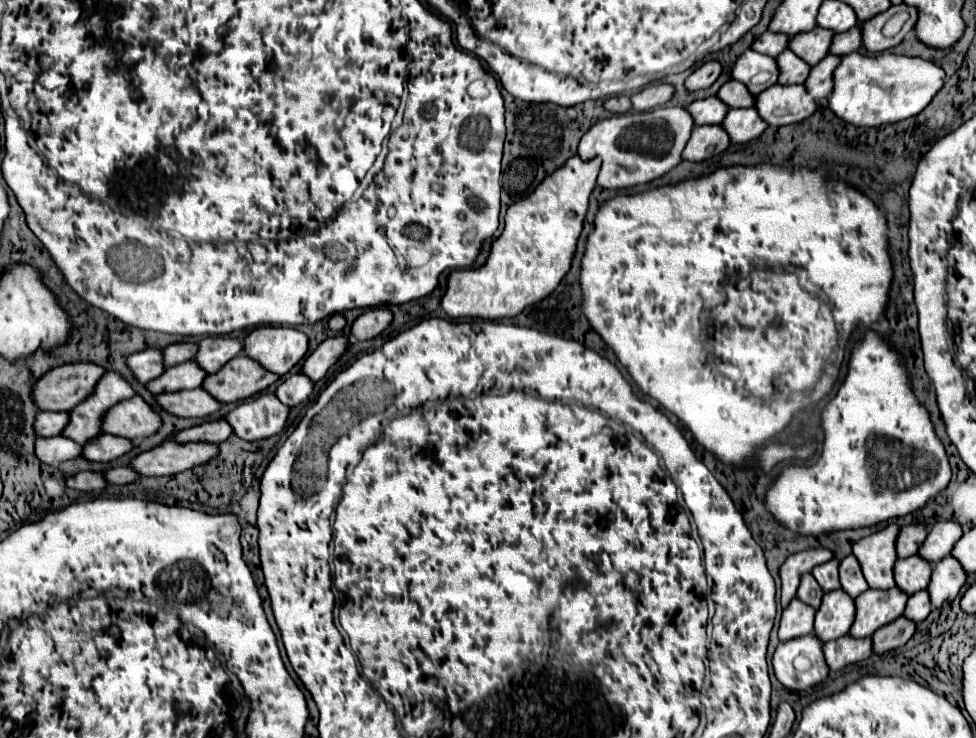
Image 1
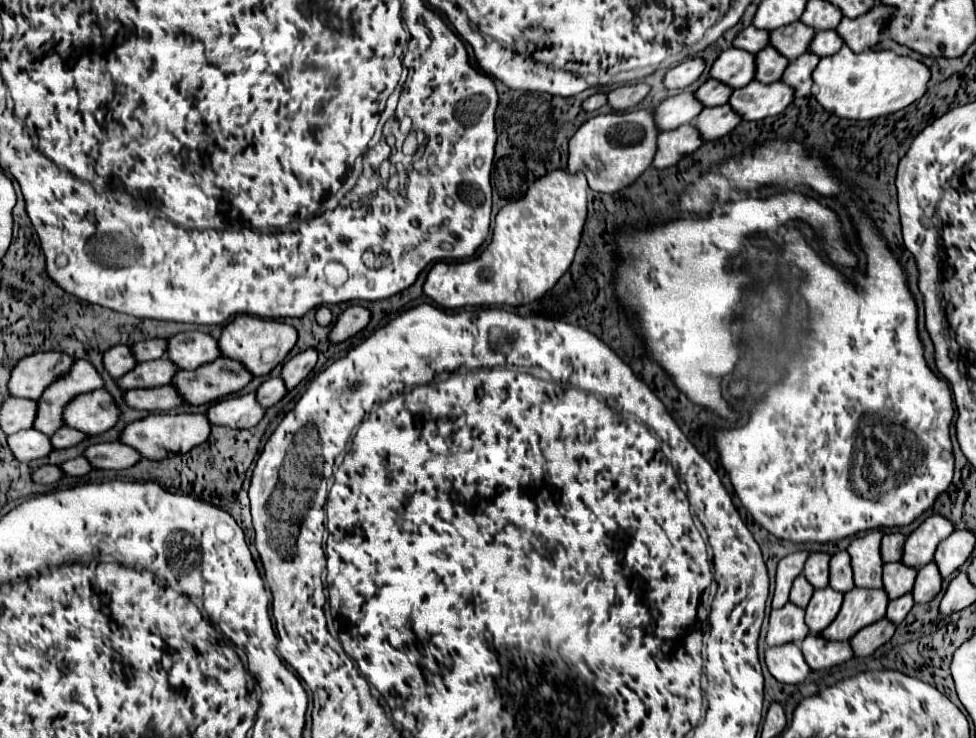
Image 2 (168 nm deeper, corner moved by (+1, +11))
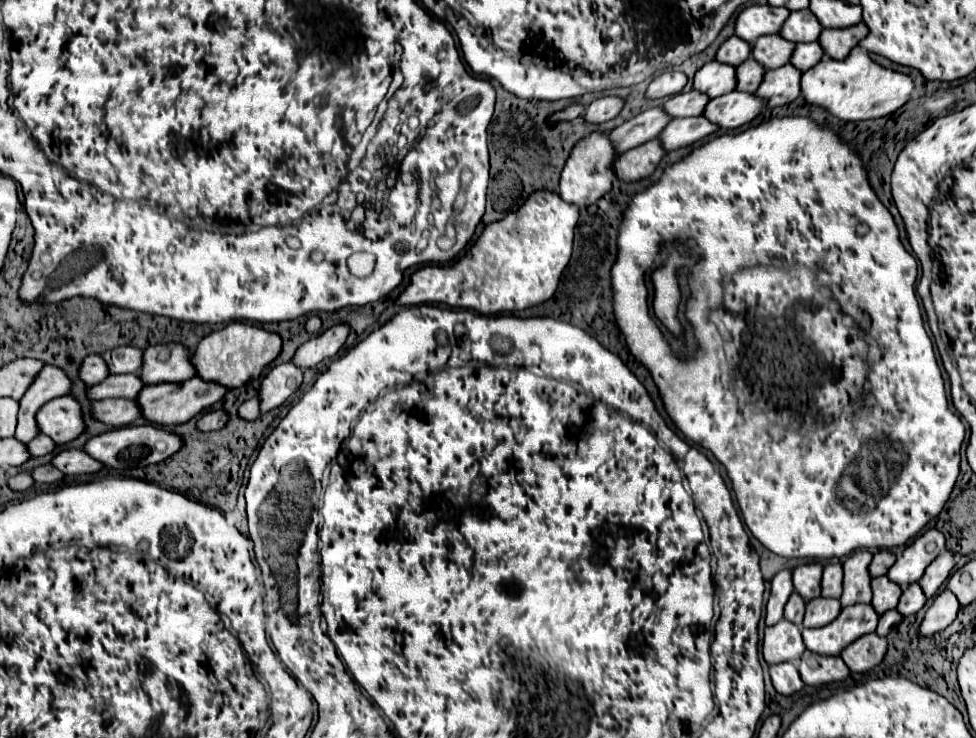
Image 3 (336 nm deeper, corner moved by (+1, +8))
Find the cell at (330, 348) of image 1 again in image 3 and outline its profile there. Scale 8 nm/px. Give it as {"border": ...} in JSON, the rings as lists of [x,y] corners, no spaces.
{"border":[[[290,362],[274,366],[264,380],[260,382],[260,390],[256,392],[260,400],[260,414],[266,414],[278,408],[288,396],[292,396],[302,384],[302,370],[292,366]]]}

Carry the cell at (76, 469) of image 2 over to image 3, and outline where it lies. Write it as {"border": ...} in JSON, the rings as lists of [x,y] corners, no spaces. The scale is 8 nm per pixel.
{"border":[[[44,464],[44,466],[36,466],[32,472],[30,472],[30,476],[32,476],[32,480],[36,482],[36,484],[52,484],[52,482],[56,482],[56,480],[60,480],[64,474],[62,472],[58,472],[56,468],[52,468],[52,464]]]}

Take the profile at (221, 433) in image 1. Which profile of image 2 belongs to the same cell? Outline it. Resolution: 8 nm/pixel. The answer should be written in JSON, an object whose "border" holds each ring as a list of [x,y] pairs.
{"border":[[[156,413],[130,423],[120,435],[120,441],[136,447],[144,459],[162,459],[164,455],[170,453],[190,451],[192,447],[204,443],[208,435],[210,435],[210,421],[206,413]]]}

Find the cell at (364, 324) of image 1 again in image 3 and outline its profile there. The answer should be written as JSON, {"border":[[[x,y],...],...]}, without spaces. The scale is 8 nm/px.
{"border":[[[338,324],[328,328],[326,332],[310,338],[308,342],[304,342],[292,356],[292,364],[298,368],[314,368],[316,364],[320,364],[324,358],[334,356],[340,346],[346,342],[348,336],[348,326],[346,324]]]}

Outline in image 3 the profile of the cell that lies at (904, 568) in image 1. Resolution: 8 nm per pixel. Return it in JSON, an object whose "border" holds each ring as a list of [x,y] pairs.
{"border":[[[886,576],[872,580],[872,608],[878,614],[884,614],[896,608],[900,594],[902,594],[902,588],[896,588],[896,584],[892,584]]]}

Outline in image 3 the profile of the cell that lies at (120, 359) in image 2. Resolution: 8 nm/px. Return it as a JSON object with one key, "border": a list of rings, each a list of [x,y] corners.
{"border":[[[90,354],[84,358],[82,366],[80,366],[80,378],[86,386],[92,384],[100,384],[100,380],[104,380],[108,376],[108,370],[104,368],[104,360],[98,354]]]}

